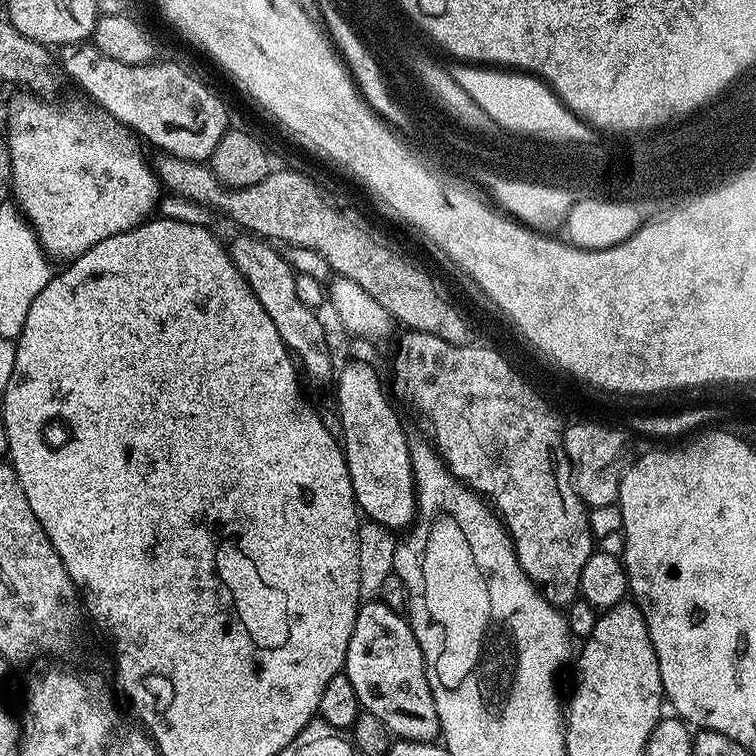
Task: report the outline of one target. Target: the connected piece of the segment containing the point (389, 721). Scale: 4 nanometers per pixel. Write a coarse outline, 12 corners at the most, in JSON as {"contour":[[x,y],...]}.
{"contour":[[361,603],[342,672],[393,737],[440,719],[412,625]]}

